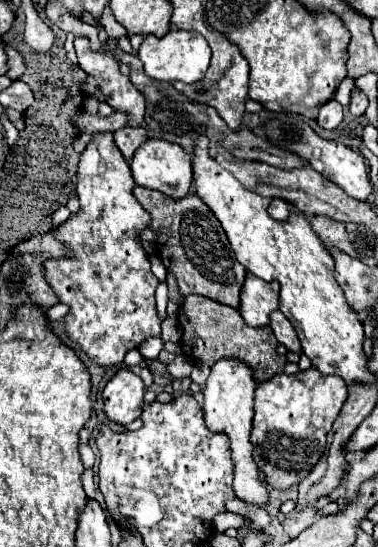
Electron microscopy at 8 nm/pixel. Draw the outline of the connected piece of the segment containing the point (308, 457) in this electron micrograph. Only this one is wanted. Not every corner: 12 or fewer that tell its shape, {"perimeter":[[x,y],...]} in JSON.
{"perimeter":[[316,367],[258,383],[250,439],[270,487],[314,469],[348,387]]}

